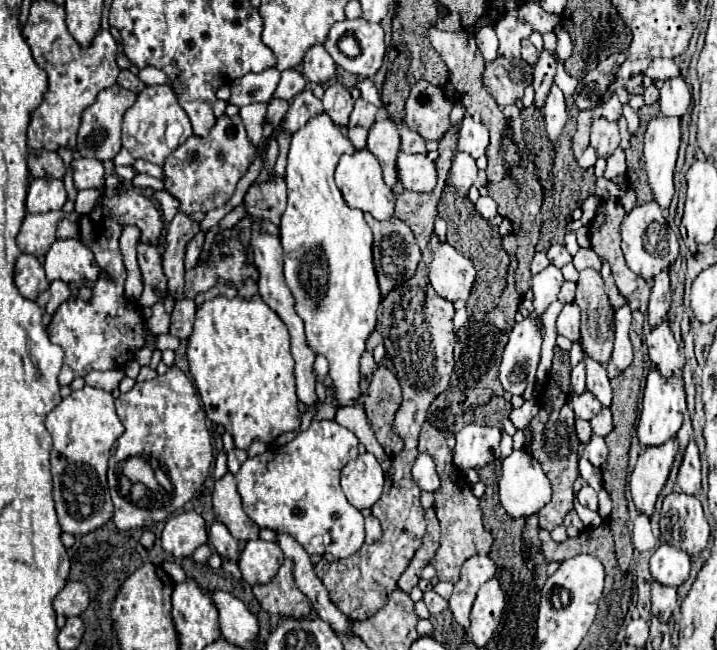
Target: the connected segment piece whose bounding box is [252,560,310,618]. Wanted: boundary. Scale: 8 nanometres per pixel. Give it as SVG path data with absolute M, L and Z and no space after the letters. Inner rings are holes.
M284 560L274 580L270 580L268 584L256 584L252 592L262 608L270 614L280 614L286 618L310 616L310 600L306 600L306 594L302 594L294 584L290 560Z

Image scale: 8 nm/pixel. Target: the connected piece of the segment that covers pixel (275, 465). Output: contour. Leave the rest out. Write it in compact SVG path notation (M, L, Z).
M312 420L310 428L304 430L304 432L300 432L292 442L288 442L288 444L276 448L276 450L266 450L264 454L260 454L260 456L256 456L256 458L248 458L248 460L242 464L240 472L236 474L236 480L238 480L238 492L240 492L242 502L244 502L244 512L246 512L260 528L270 528L270 530L274 530L274 532L286 532L286 534L290 534L292 538L296 538L296 540L304 546L304 550L306 550L308 554L326 554L326 552L330 552L334 558L348 558L348 556L352 556L354 552L358 552L358 548L364 544L364 516L360 514L358 508L354 508L354 506L346 500L346 496L344 496L344 492L342 492L342 488L340 488L340 472L342 472L342 468L344 468L350 460L354 460L356 456L358 456L358 438L356 438L348 428L340 426L336 420Z

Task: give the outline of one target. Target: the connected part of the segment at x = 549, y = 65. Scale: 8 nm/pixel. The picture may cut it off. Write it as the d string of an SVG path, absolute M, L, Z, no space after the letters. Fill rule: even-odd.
M546 50L540 54L536 66L534 66L534 80L532 80L532 88L534 88L534 106L542 108L546 102L546 96L550 92L550 86L554 84L554 74L556 74L556 60L552 54L548 54Z

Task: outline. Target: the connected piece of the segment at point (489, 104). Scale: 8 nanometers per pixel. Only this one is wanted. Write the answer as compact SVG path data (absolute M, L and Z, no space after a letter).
M434 26L428 30L428 38L432 42L432 46L436 48L436 52L442 56L442 60L448 66L450 72L450 82L458 94L458 98L462 100L462 104L466 106L468 114L478 116L482 120L482 124L488 128L490 132L490 142L500 142L502 132L506 128L506 118L502 114L502 110L498 108L496 100L490 96L490 92L484 88L482 84L482 74L484 74L484 58L476 46L474 34L464 32L464 30L456 30L456 32L440 32Z

